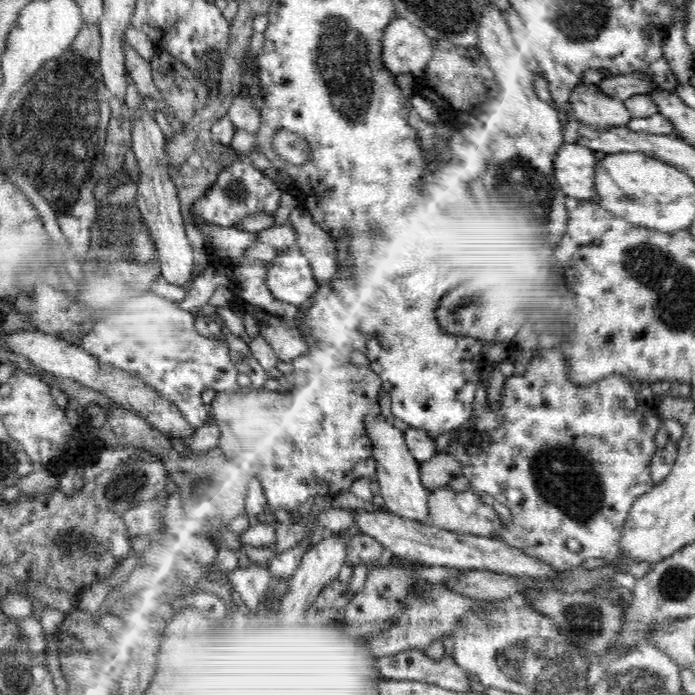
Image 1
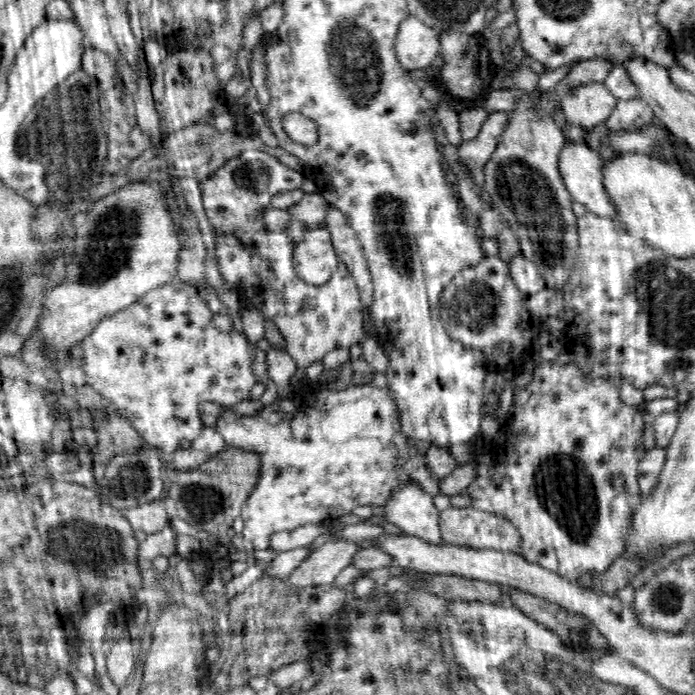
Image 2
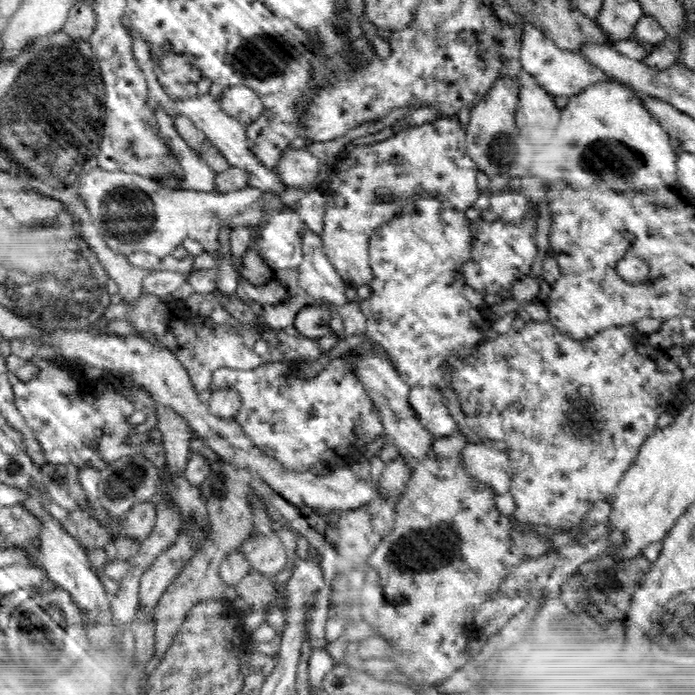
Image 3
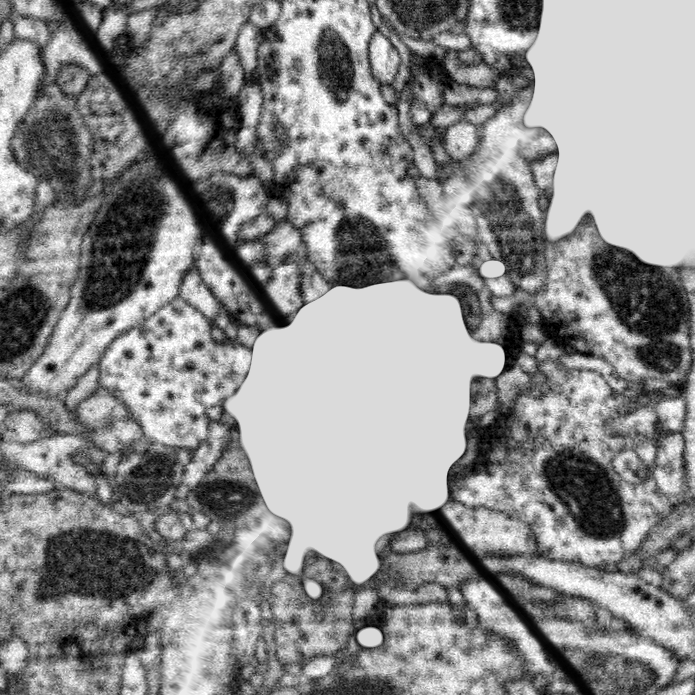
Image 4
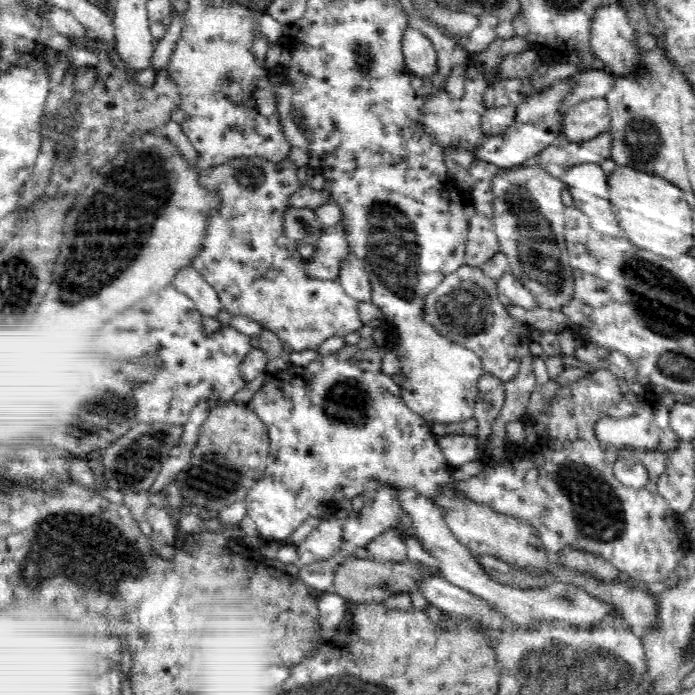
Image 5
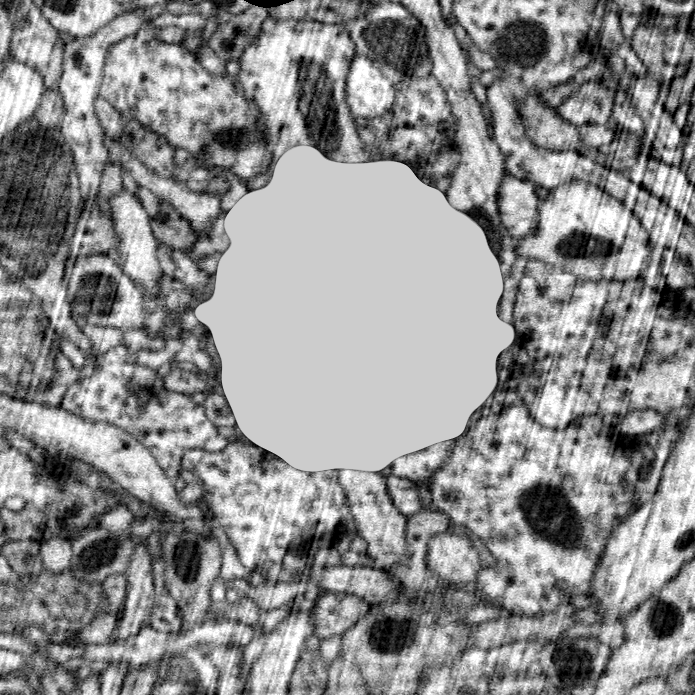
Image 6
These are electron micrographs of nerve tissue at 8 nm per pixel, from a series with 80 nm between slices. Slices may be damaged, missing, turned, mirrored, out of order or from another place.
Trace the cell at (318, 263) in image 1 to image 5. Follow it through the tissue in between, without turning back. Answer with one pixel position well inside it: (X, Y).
(356, 282)

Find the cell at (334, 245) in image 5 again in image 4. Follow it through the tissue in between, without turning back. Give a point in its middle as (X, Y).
(282, 296)

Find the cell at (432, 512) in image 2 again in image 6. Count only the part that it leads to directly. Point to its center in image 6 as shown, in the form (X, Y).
(378, 521)

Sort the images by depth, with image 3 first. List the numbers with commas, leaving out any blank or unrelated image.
3, 6, 1, 2, 4, 5

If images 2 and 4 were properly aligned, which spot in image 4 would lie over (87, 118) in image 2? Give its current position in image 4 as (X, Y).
(71, 129)

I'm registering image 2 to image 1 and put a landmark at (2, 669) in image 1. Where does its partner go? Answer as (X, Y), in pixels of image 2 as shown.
(19, 660)

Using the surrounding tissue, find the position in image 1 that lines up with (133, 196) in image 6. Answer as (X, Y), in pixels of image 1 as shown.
(160, 140)

